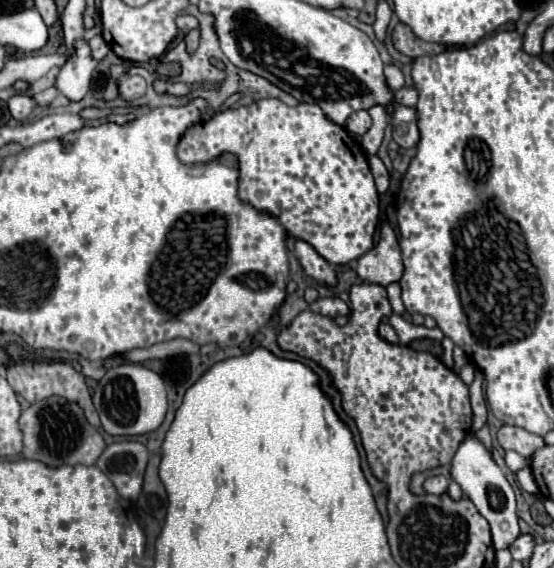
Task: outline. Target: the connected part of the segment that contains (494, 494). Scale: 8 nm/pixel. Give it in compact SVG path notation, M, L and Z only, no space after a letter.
M470 433L460 443L460 447L454 453L454 459L450 463L450 475L452 475L452 481L456 481L462 487L464 495L476 505L478 513L488 521L490 531L492 531L494 549L506 549L520 535L514 489L508 483L508 479L504 477L504 473L500 471L500 467L494 463L490 451L484 447L484 443L476 435Z

